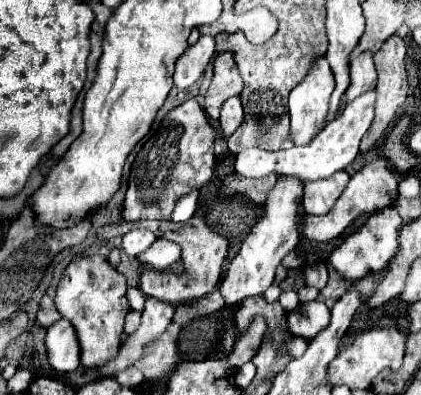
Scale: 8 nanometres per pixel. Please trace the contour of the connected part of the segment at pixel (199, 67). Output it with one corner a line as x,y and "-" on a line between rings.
202,35
198,39
198,43
192,45
192,47
188,47
186,53
178,59
176,71
174,71
174,85
180,91
184,91
192,83
196,83
200,79
200,75
204,73
206,65
210,63
210,59
214,57
214,53
216,53
214,37

